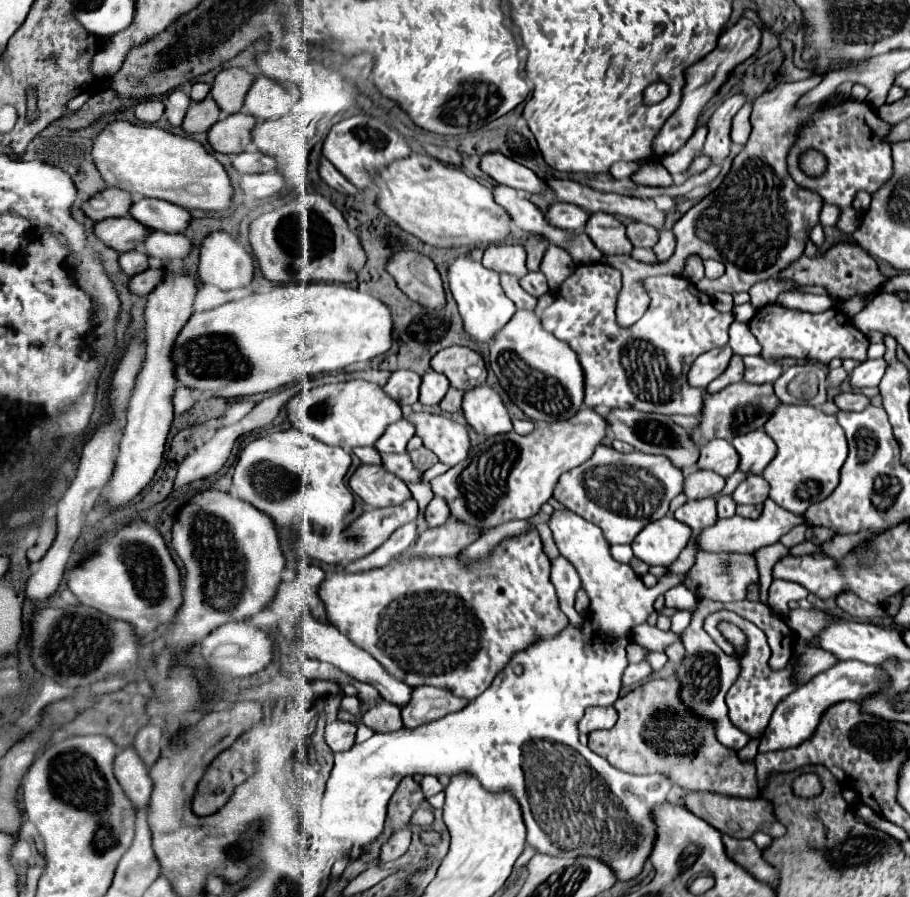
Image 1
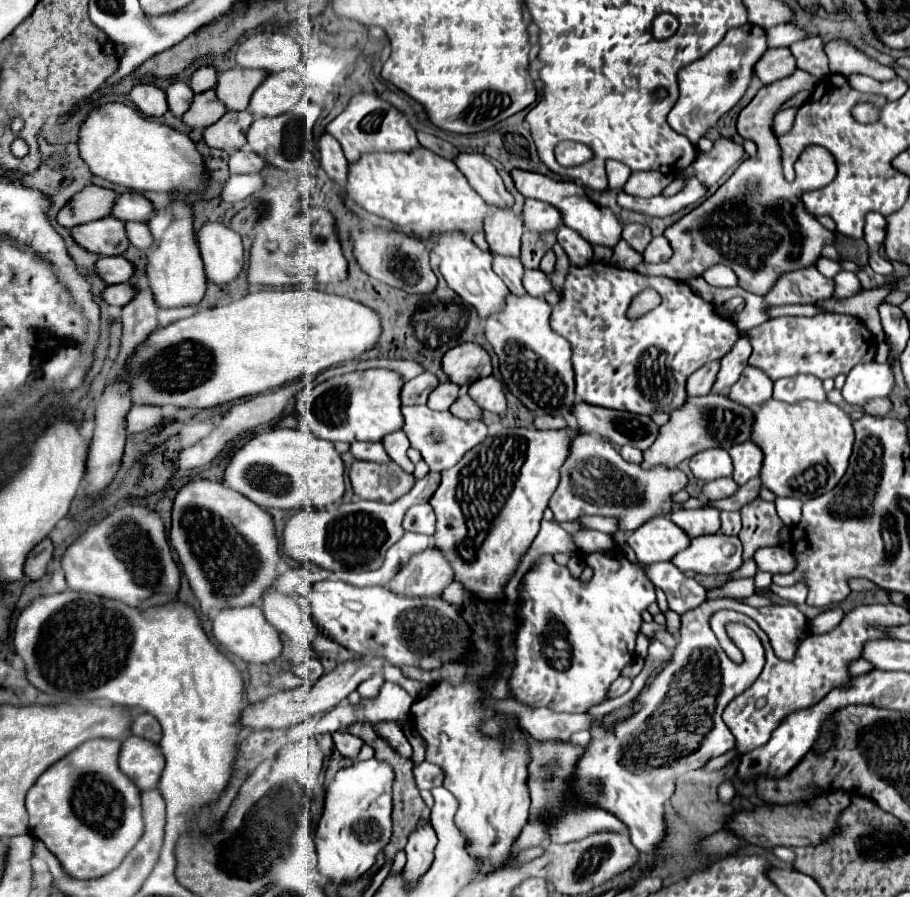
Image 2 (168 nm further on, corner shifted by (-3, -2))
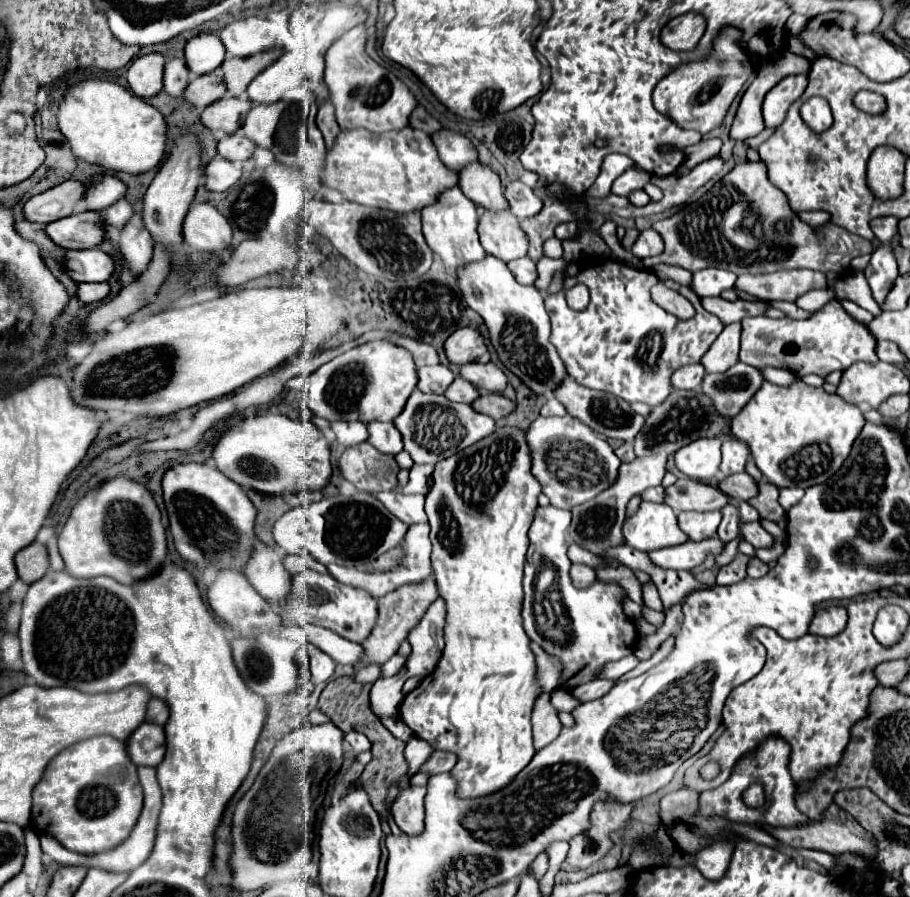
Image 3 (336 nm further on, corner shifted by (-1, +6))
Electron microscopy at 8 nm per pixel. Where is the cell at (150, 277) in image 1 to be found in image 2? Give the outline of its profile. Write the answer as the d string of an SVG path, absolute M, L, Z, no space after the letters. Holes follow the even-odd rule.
M113 284L113 286L109 286L107 290L105 290L105 294L103 294L103 298L105 298L105 302L109 302L111 306L125 306L125 304L129 304L133 298L135 298L135 286L131 286L131 284Z

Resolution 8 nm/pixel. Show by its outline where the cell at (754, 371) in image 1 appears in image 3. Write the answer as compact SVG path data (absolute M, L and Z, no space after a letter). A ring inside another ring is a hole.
M737 362L723 374L707 374L703 378L701 392L713 400L721 418L733 418L753 398L761 384L763 376L757 368Z

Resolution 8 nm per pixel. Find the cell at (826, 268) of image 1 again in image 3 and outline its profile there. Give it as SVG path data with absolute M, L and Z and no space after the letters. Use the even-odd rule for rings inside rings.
M781 270L771 274L741 274L735 280L735 288L743 290L759 300L789 300L793 302L801 294L817 288L825 288L825 274L813 270Z

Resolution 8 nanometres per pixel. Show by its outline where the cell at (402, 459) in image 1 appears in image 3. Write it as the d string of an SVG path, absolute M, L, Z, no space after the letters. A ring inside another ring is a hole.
M333 420L331 430L337 436L337 442L343 446L355 446L357 442L367 440L367 426L363 422L341 422Z

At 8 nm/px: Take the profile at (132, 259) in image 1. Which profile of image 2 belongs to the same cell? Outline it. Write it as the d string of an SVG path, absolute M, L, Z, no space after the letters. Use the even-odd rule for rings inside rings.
M105 256L97 262L97 274L101 274L101 278L109 286L129 282L133 272L135 272L135 266L123 256Z

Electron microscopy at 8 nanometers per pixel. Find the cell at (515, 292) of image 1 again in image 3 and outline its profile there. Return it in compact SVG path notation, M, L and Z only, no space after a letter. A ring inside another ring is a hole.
M485 210L479 218L477 232L485 252L497 256L503 262L527 254L527 244L529 244L527 236L523 234L519 220L507 210L503 212Z

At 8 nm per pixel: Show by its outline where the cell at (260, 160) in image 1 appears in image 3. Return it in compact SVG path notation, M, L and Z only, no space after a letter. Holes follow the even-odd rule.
M241 132L221 138L219 146L217 146L217 152L227 160L247 160L247 158L251 158L253 150L255 150L255 144Z

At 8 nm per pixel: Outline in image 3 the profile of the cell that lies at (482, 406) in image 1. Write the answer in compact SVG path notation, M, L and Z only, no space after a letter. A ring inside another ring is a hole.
M493 362L463 364L459 374L467 382L471 382L473 386L477 386L479 390L485 390L485 392L503 392L505 386L507 386L507 376Z

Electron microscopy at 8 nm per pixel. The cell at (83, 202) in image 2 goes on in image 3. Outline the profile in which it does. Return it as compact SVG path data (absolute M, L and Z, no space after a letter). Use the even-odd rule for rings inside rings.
M67 180L51 190L31 196L23 206L23 216L29 222L49 224L71 214L71 208L85 194L85 186L75 180Z

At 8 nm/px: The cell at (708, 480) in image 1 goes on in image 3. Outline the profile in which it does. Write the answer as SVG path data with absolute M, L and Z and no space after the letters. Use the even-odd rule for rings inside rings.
M741 472L741 474L721 480L719 488L721 488L721 492L725 492L727 496L731 496L735 500L751 500L759 492L757 482L753 478L749 478L747 472Z

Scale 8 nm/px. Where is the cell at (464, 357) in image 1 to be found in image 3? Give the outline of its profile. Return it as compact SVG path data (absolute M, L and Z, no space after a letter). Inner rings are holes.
M473 328L455 330L445 342L445 352L449 362L457 366L463 366L467 362L489 362L487 346L481 334Z

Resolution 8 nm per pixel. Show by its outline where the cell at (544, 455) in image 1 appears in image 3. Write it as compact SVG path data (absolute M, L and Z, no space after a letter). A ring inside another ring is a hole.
M505 426L505 428L495 430L491 436L479 440L475 446L469 446L467 450L461 450L459 454L445 458L443 462L437 462L435 470L433 470L433 488L425 496L425 512L427 512L427 518L431 524L431 542L433 542L431 562L433 562L433 570L435 570L435 582L437 582L439 596L445 600L445 608L447 608L445 650L443 650L443 658L437 664L437 668L413 692L409 692L403 698L399 714L401 714L401 720L415 732L417 738L427 740L435 750L449 750L449 752L457 754L459 760L457 760L455 768L451 770L451 774L459 782L461 798L479 798L481 794L493 794L495 790L501 790L501 786L507 786L507 782L511 782L511 778L515 778L515 774L519 774L519 770L523 770L523 766L527 766L527 762L531 762L531 758L535 754L535 748L531 742L531 714L533 714L535 700L543 694L543 688L537 682L537 662L535 662L533 650L529 648L531 638L525 634L525 628L523 628L521 602L523 602L525 552L529 548L527 530L531 526L531 514L535 512L539 494L541 494L541 486L539 486L539 482L535 482L535 476L531 474L531 458L527 454L525 432ZM447 510L455 518L457 524L447 524Z

